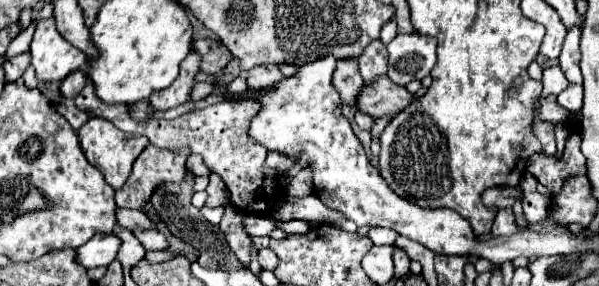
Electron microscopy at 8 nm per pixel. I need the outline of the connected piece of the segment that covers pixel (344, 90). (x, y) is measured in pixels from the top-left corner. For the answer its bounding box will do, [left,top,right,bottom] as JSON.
[332,58,364,106]

